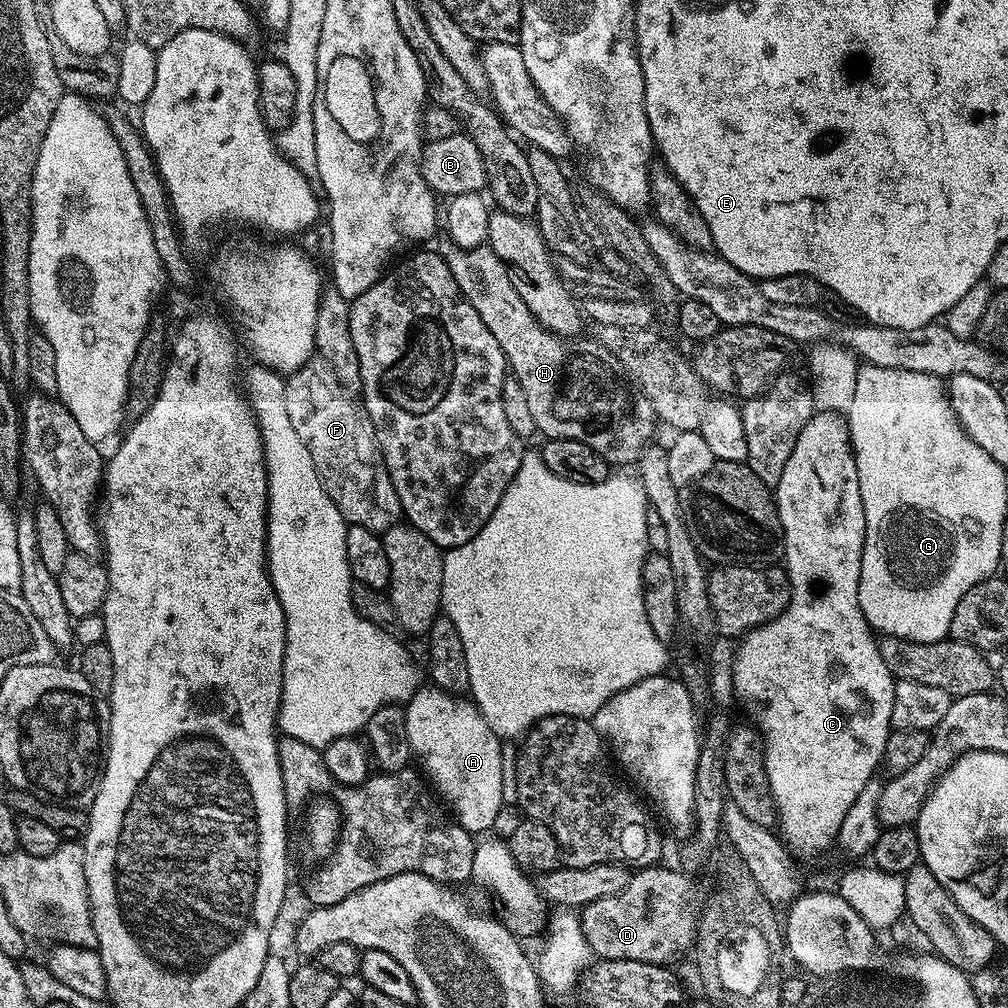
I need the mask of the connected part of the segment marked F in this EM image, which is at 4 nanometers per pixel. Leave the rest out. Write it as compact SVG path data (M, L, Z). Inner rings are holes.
M313 358L285 379L286 410L290 414L290 423L294 430L306 442L306 450L310 450L310 458L314 458L314 466L320 475L326 494L338 506L342 518L349 524L366 526L366 530L383 533L395 524L401 523L402 513L398 494L390 482L390 474L384 465L380 448L376 445L376 431L372 425L370 414L363 403L356 400L350 389L334 374L334 370L325 360Z

